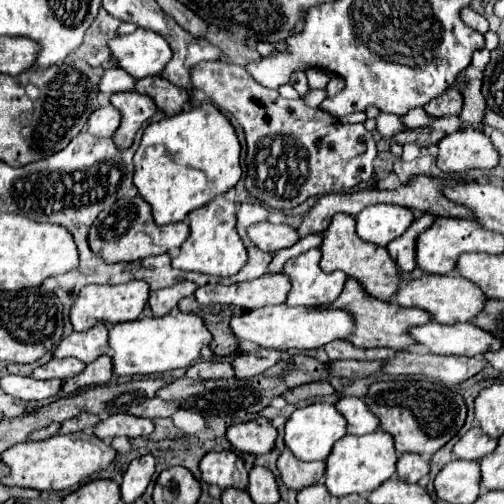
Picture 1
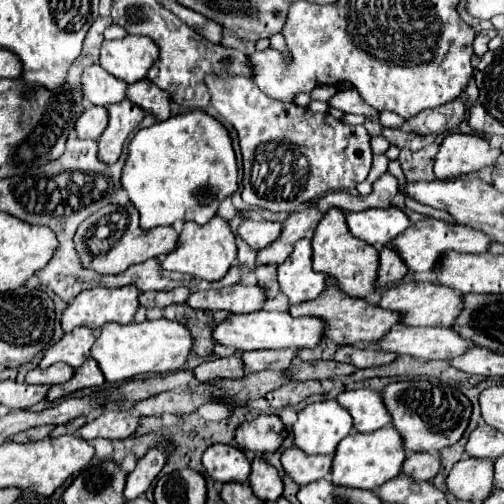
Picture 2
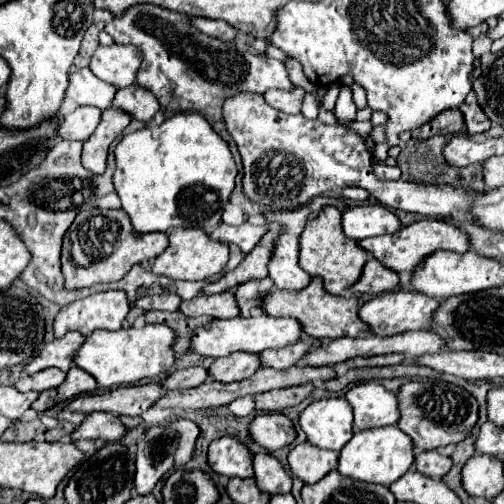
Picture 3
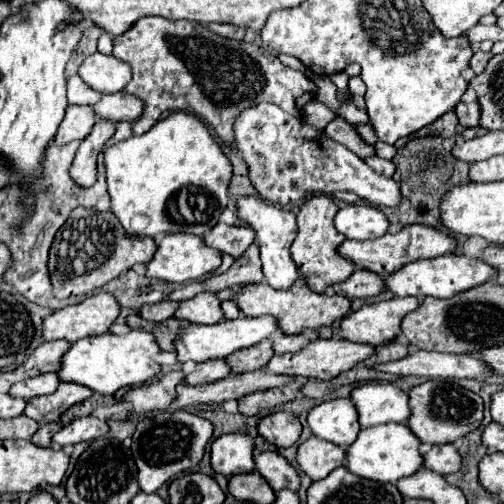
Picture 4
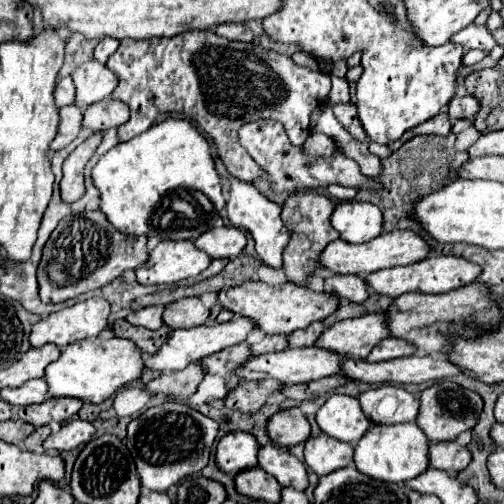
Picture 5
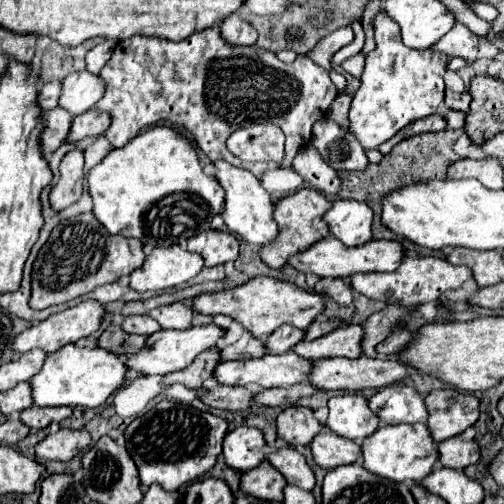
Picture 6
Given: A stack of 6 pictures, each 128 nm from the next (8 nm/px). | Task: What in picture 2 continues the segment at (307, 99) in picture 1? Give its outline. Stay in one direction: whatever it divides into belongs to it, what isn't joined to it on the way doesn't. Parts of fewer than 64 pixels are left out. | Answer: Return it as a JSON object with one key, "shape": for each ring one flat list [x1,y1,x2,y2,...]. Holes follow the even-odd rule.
{"shape":[[354,88,345,91,338,90,336,96,330,100,330,106,334,106,334,108,348,114,374,116,374,118,378,118,378,112,374,108,368,108,368,104,364,104,360,100,360,94]]}

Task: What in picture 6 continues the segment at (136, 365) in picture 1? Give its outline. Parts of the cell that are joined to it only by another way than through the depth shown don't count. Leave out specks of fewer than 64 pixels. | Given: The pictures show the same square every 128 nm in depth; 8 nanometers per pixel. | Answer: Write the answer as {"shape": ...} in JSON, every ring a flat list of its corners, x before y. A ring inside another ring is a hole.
{"shape":[[68,344,52,354,48,354,42,370,32,376,30,388,36,406,84,406,98,408,106,402,106,398,118,390,124,382,126,366,120,356,104,350,104,348,80,348,76,344]]}

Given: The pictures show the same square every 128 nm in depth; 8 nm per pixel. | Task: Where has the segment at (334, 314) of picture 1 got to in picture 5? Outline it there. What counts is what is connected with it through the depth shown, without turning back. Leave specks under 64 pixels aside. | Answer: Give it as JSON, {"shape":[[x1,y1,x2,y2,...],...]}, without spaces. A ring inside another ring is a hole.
{"shape":[[234,316,230,322,224,324,204,324,204,326,196,326,196,328,186,328,186,330,174,330,170,332,168,340,160,346,160,352,146,356,144,358,144,366,156,372,170,372,170,370,184,370,188,364,202,360,204,356,210,356,214,352,220,352,228,346,240,344,246,340,248,332,254,330,254,324,250,318,242,318,242,316]]}

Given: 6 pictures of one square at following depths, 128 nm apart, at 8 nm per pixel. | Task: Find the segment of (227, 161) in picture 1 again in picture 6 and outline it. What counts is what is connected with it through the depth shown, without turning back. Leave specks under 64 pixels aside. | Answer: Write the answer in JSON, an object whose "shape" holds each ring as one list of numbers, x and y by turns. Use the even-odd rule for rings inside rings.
{"shape":[[154,126,134,140,130,140,124,148,114,148,108,152,108,156,98,162,90,172,88,172,88,194,94,200,94,216,104,224,104,228,110,234,122,234,130,238,142,240,144,246,186,246,186,240,190,236,196,236,200,232,210,230,210,218,220,214,222,204,224,204,224,190,220,188,216,178,210,178,204,174,194,146,180,136,176,130,168,126],[152,210,160,210,156,218,150,220],[190,218,190,220,188,220]]}

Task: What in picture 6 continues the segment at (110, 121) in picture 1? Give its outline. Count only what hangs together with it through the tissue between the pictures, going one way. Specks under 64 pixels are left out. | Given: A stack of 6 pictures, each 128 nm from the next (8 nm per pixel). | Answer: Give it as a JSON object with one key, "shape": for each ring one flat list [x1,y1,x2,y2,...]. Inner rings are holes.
{"shape":[[54,108,42,112,42,120,46,120,44,134,40,134,40,148,42,154,52,154,68,136,72,116,64,108]]}

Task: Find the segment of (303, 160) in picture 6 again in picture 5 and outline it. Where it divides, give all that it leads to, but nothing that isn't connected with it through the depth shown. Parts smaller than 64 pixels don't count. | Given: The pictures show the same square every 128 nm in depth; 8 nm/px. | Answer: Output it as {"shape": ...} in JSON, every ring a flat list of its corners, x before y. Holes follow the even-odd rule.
{"shape":[[310,133,308,137,308,140,302,146,304,154,308,154,312,158,330,158,336,152,334,141,331,138,327,138,326,135],[330,184,326,190,330,192,330,196,334,196,336,200,342,200,342,202,352,200,356,196,356,190,350,190,348,186,340,186,340,184]]}

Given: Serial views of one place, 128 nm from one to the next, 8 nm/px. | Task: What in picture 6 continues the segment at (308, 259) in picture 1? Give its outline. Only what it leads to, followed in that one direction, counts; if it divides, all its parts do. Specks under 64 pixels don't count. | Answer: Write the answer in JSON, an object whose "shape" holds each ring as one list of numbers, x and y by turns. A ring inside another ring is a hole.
{"shape":[[216,160,214,168,216,168,216,174,214,174,216,180,226,190,226,202,224,202,222,216,224,216,226,226,230,228,230,232,238,234,240,238,244,238,246,242,250,242,256,248,264,246,266,242,272,242,278,234,278,226,272,218,274,204,272,204,270,194,262,188,260,180,252,172,248,172,244,168,236,168,224,160]]}

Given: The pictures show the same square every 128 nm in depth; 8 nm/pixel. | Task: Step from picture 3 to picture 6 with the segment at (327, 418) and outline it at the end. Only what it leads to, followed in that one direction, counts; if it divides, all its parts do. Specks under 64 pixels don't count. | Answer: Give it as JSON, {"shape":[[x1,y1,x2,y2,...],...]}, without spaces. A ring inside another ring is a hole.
{"shape":[[344,394,328,400,328,428,350,440,364,440,378,430,380,418,368,408,368,400,360,394]]}

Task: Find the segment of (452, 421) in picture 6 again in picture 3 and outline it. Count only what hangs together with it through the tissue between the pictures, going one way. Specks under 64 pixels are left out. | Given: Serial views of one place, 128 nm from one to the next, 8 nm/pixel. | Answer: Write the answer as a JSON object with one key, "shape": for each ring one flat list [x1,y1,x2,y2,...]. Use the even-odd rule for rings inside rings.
{"shape":[[434,380,408,382,400,388,400,422,398,426,412,438,416,450,434,450,446,444,462,442,478,422,478,400,464,388]]}

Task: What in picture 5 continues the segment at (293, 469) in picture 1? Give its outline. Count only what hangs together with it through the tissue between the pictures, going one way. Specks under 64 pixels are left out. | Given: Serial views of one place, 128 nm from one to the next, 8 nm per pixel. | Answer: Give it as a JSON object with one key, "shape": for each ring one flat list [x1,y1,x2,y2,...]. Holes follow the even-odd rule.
{"shape":[[320,434,316,438,306,440,304,456,306,456,306,464,318,476,326,476,334,470,350,466,354,460,354,448,348,442,340,442,332,436]]}

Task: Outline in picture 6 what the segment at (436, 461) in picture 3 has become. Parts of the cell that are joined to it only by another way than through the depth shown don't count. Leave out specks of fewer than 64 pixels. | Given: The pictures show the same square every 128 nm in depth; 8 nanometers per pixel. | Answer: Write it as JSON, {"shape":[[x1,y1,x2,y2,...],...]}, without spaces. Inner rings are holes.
{"shape":[[460,436,440,442,438,450,440,450,442,466,454,470,464,470,466,466,476,464,480,460,480,446,476,444,476,440,466,442]]}

